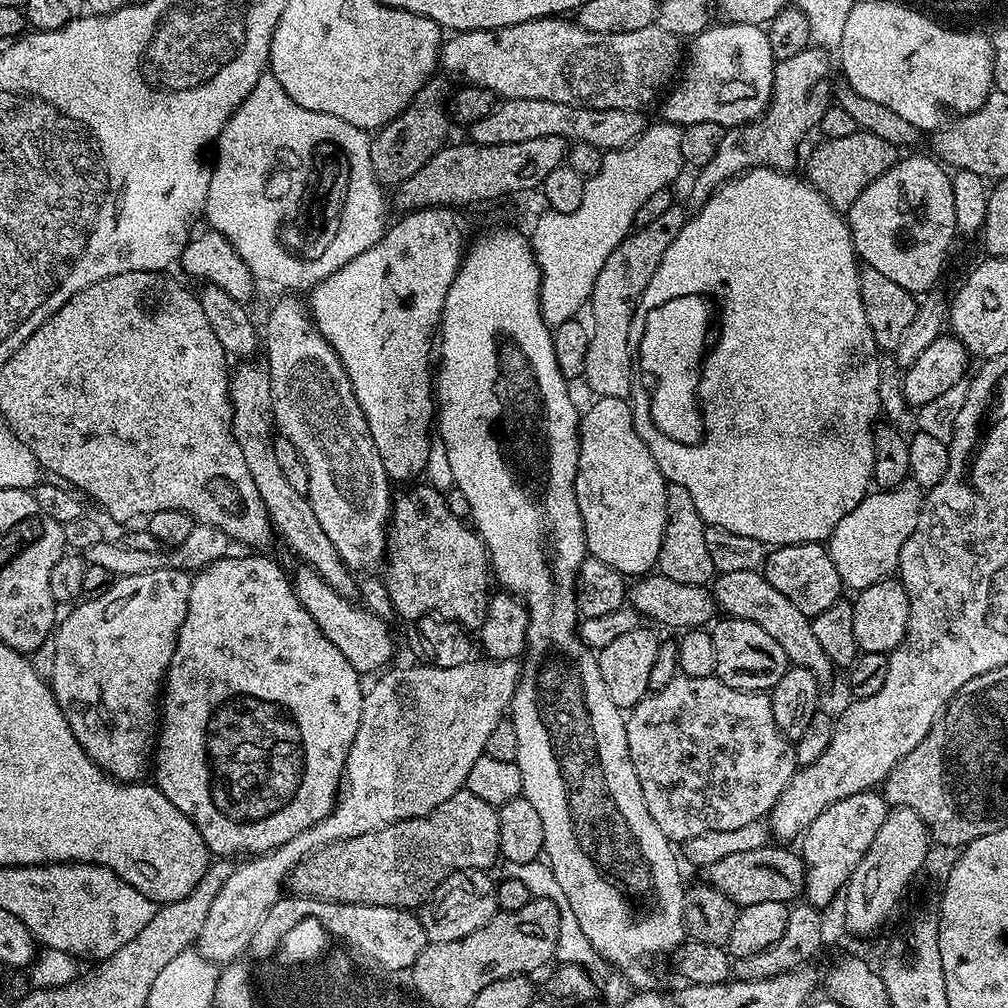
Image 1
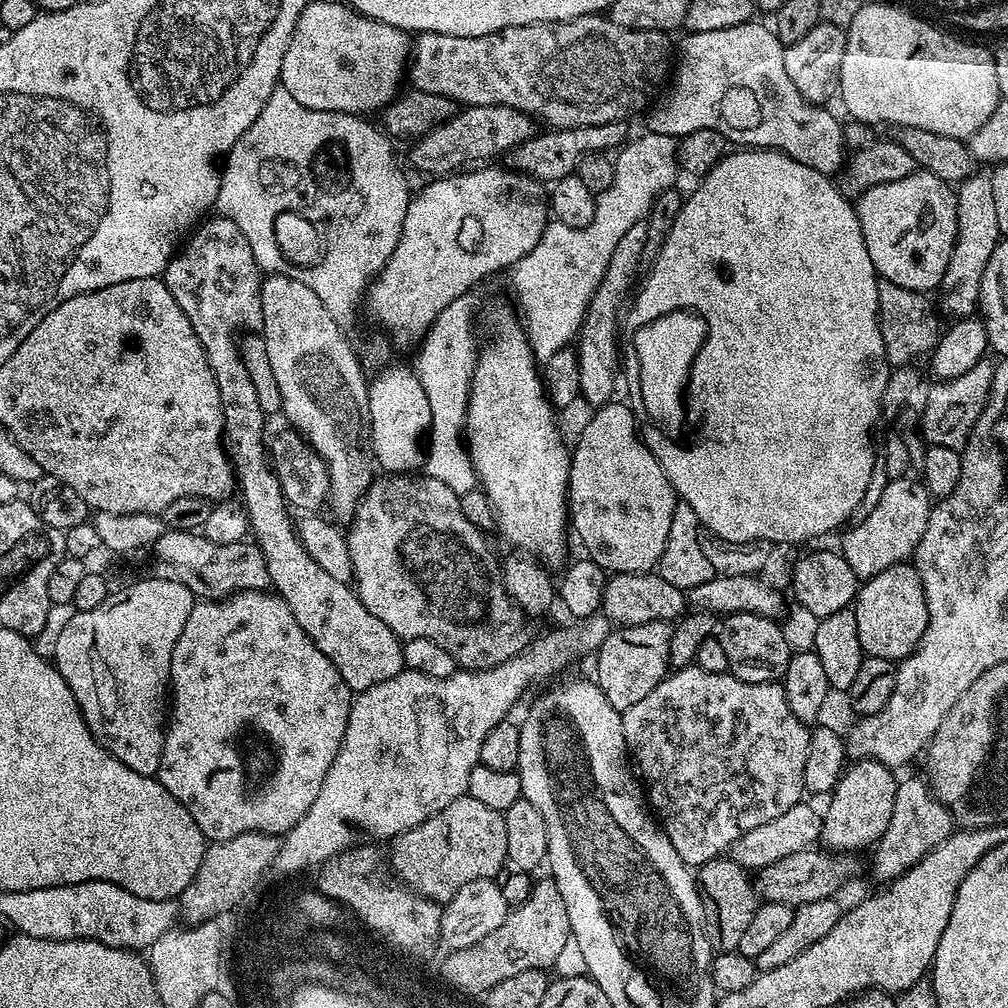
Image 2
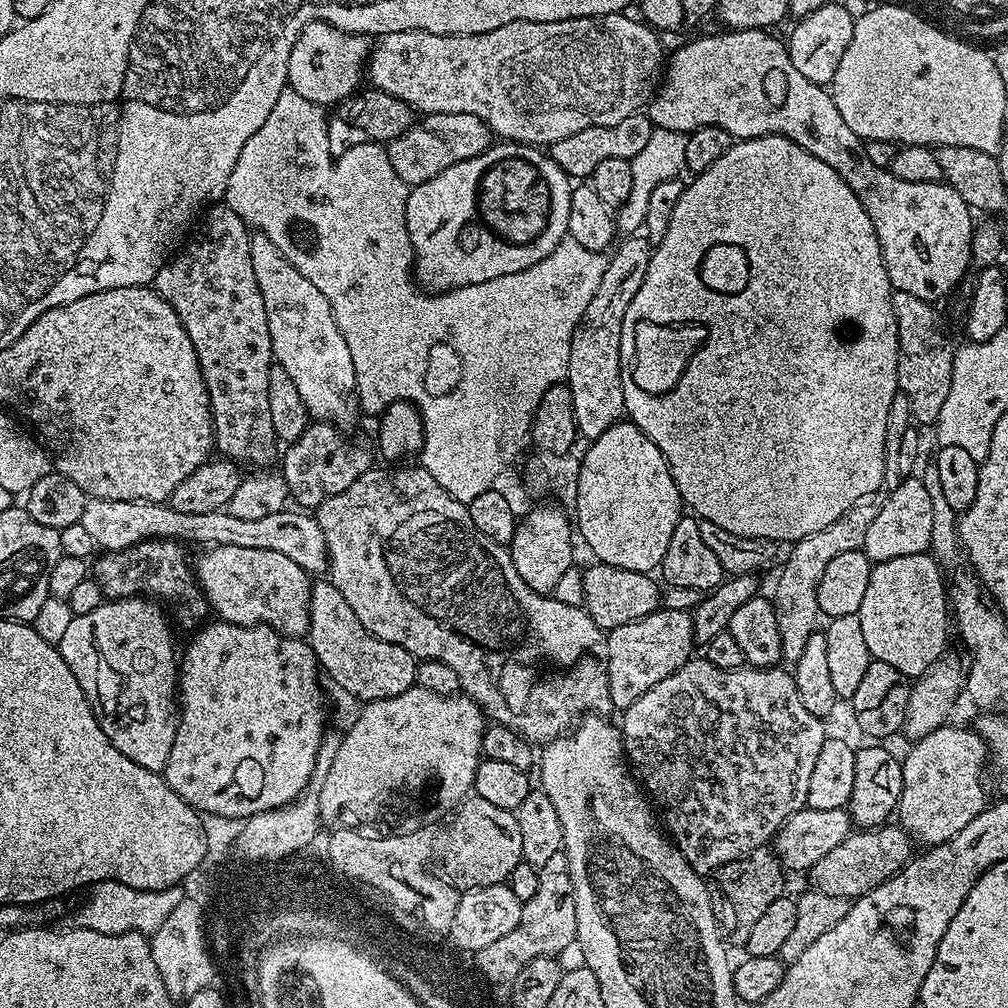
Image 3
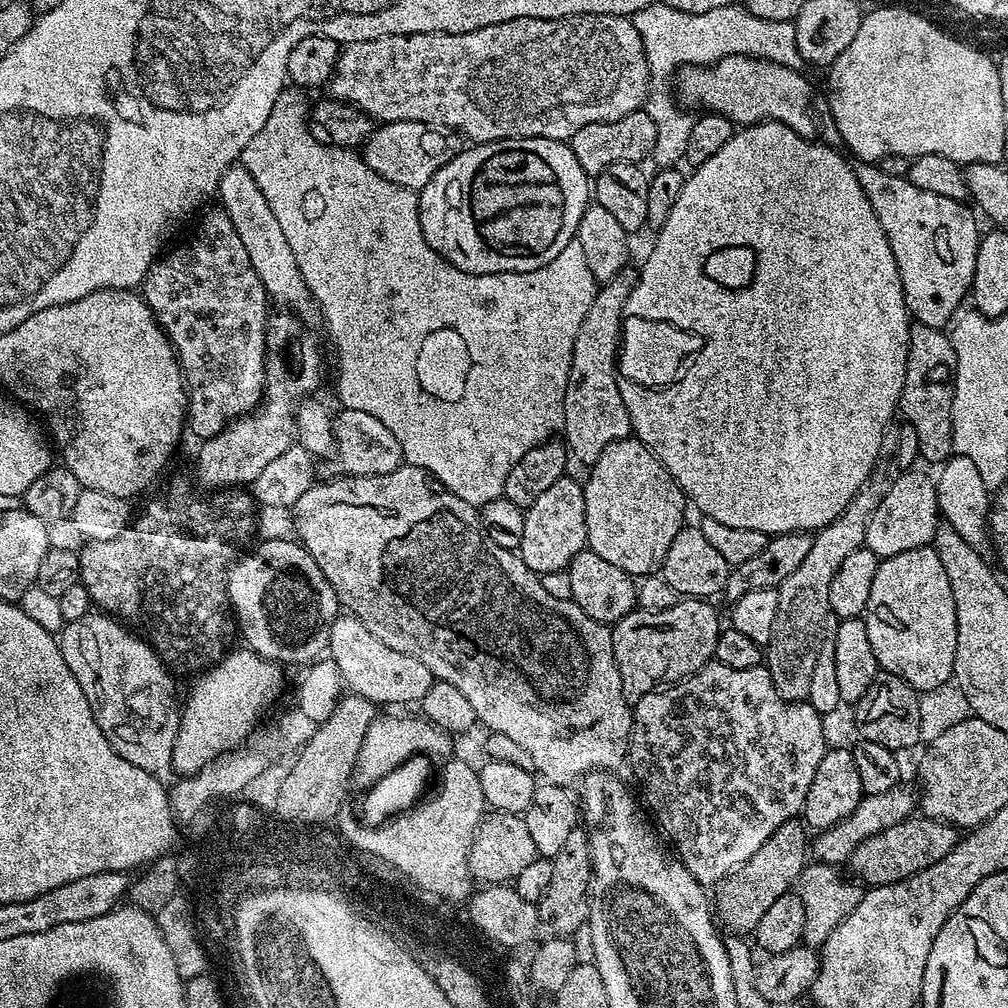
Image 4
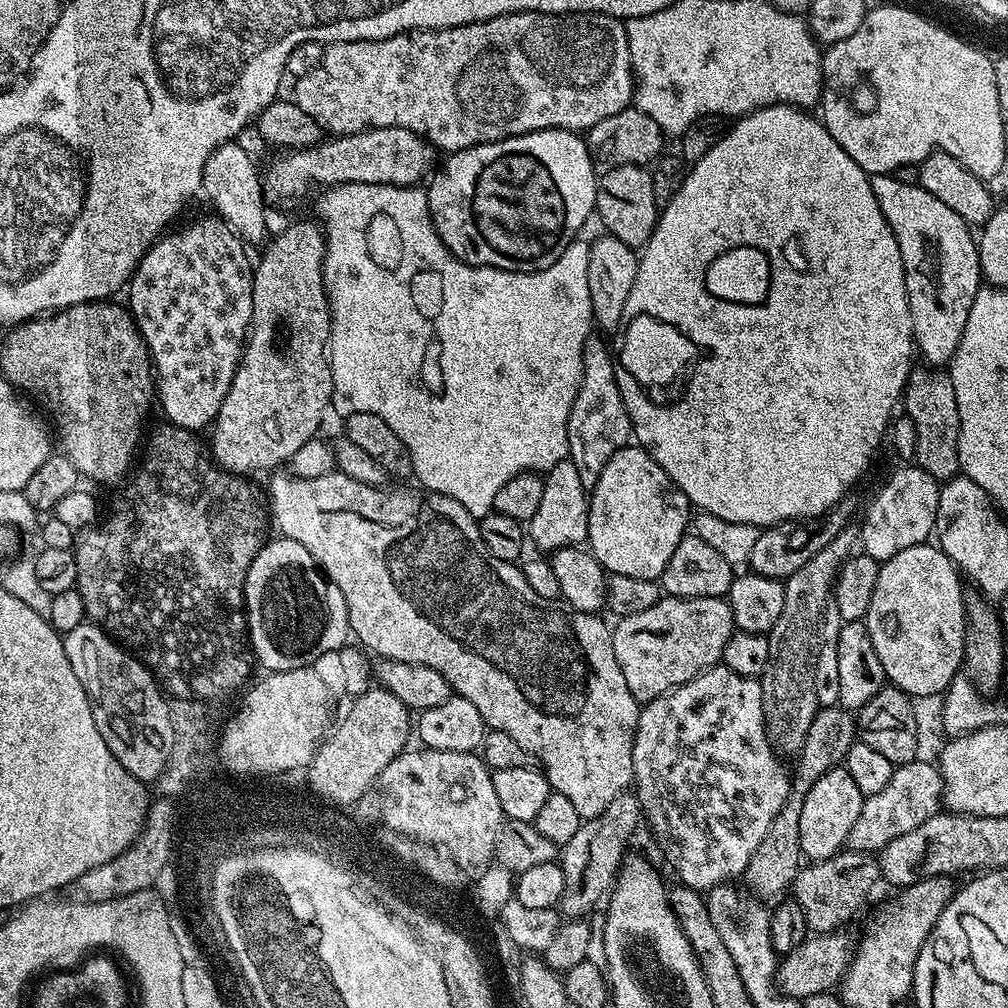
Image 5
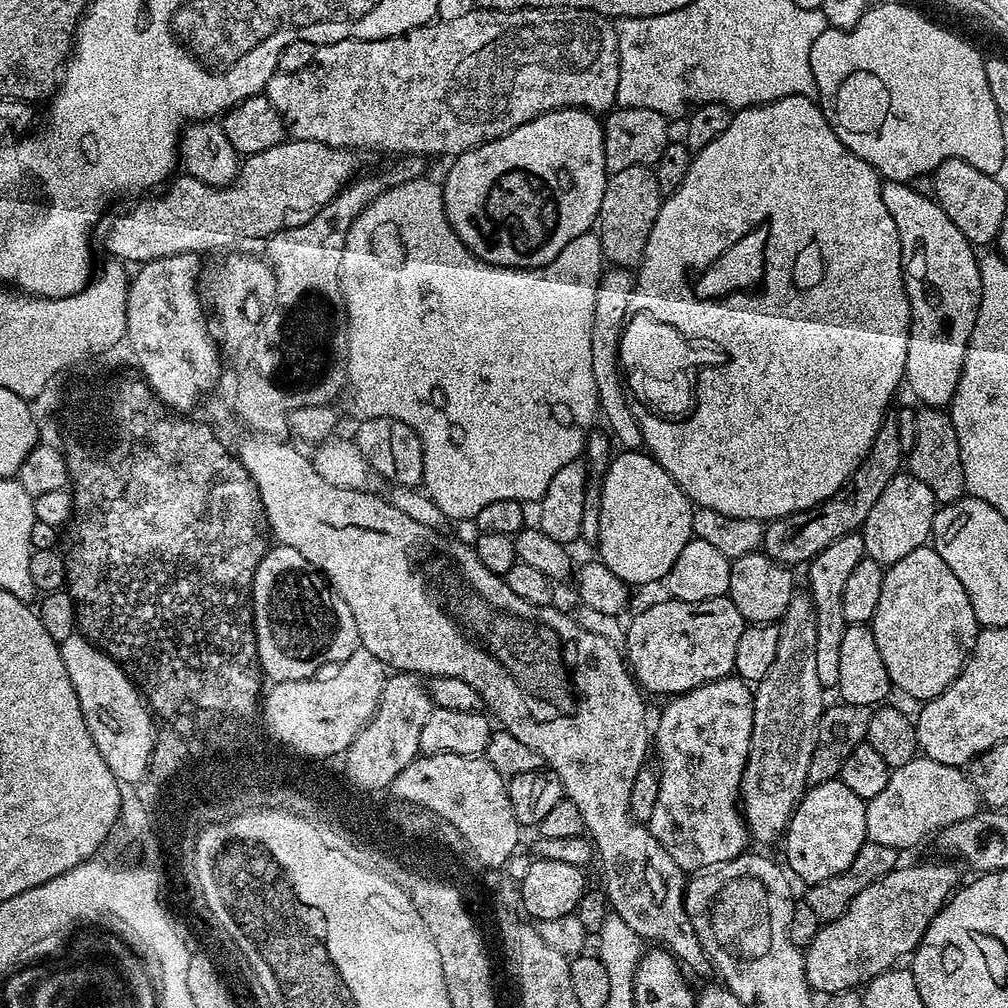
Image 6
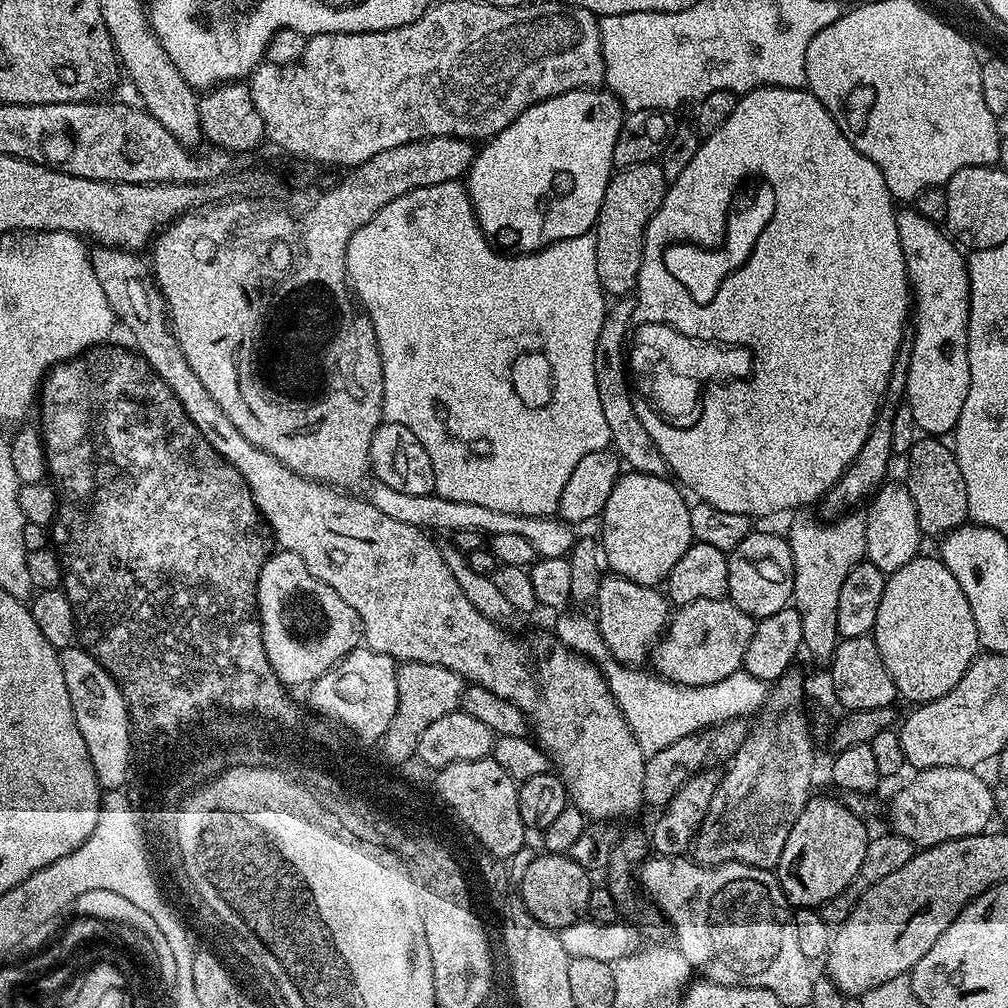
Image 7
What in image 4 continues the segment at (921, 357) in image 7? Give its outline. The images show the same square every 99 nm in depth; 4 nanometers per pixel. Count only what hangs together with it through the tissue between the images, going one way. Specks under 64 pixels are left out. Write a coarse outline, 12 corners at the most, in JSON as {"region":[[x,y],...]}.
{"region":[[855,165],[911,319],[951,325],[982,228],[965,201]]}

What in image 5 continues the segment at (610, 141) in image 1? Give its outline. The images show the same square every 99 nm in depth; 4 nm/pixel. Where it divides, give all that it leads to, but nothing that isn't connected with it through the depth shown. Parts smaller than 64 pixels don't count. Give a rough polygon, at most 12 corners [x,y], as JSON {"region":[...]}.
{"region":[[369,128],[292,150],[263,169],[264,195],[296,200],[312,180],[419,185],[432,145]]}

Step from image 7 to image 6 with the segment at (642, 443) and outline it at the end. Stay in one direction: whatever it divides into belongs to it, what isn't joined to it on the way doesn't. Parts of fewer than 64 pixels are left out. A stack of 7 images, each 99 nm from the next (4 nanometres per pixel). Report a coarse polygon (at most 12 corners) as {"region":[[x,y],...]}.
{"region":[[616,266],[596,285],[590,358],[599,411],[619,447],[642,444],[622,383],[620,334],[634,276]]}

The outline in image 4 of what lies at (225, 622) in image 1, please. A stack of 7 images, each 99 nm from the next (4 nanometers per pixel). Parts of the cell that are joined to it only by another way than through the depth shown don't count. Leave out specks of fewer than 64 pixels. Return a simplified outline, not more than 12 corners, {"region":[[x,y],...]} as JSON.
{"region":[[233,647],[186,692],[173,773],[247,741],[285,669]]}

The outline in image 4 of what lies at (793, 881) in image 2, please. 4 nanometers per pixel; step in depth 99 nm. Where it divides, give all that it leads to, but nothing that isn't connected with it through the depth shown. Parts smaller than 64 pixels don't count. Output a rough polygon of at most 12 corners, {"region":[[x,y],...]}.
{"region":[[920,814],[854,850],[865,885],[893,884],[942,862],[958,829]]}

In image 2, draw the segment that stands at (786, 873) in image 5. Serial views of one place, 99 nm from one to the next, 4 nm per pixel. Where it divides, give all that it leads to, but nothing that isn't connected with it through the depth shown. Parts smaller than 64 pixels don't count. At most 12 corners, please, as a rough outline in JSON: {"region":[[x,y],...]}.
{"region":[[722,855],[699,865],[704,929],[737,951],[758,907],[749,869]]}

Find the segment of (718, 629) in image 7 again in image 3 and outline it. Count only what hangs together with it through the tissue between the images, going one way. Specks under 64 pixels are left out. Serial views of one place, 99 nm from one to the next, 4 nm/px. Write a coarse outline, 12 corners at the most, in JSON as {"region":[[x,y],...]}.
{"region":[[691,611],[607,633],[608,697],[628,708],[694,656]]}

